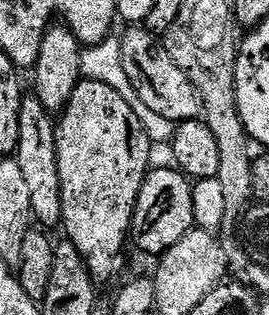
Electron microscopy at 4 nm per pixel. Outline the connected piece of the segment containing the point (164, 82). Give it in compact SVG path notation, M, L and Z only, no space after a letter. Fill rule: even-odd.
M129 27L121 37L121 54L123 55L123 69L127 71L127 79L155 115L163 115L163 119L171 119L174 123L195 121L202 116L203 102L197 88L191 79L171 59L162 38L156 33L150 33L144 27Z

